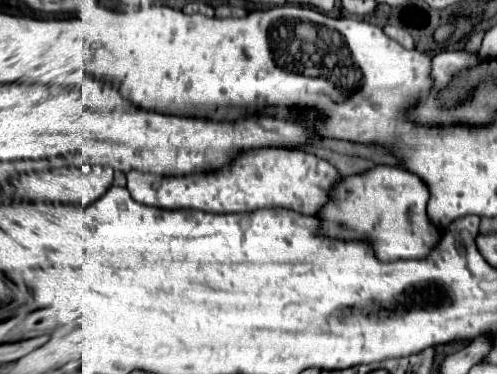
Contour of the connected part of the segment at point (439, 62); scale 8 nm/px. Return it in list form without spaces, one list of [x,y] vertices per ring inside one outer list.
[[[442,51],[432,59],[432,75],[436,81],[436,87],[442,89],[446,81],[450,81],[452,75],[456,75],[460,69],[464,69],[470,63],[478,63],[478,55],[470,55],[464,51]]]

